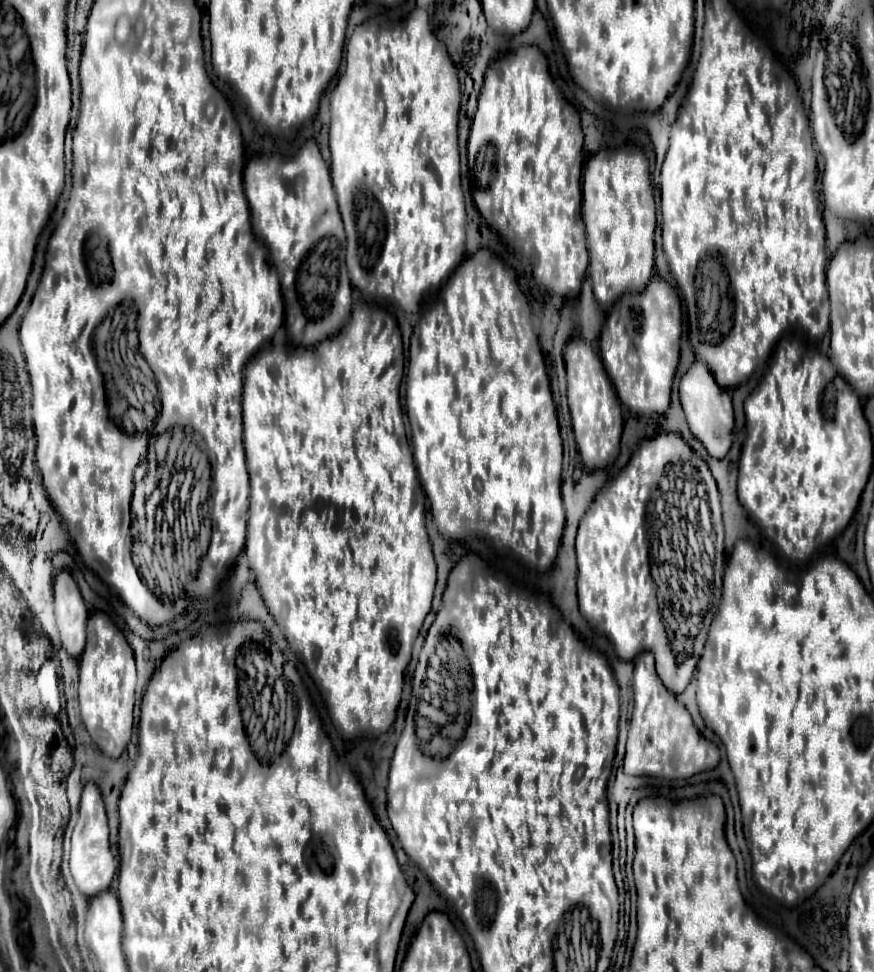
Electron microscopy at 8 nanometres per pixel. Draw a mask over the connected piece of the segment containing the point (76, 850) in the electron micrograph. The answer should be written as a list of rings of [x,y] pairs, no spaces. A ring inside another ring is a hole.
[[[86,783],[82,791],[82,801],[80,801],[80,817],[78,825],[72,833],[72,853],[70,853],[70,869],[76,887],[86,895],[94,897],[102,891],[106,891],[116,875],[118,861],[110,851],[110,841],[108,841],[108,819],[104,811],[104,801],[94,783]]]

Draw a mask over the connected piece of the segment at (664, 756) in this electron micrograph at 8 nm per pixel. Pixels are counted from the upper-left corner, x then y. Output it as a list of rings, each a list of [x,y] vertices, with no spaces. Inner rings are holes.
[[[642,653],[634,659],[634,709],[628,727],[624,773],[662,777],[662,779],[688,779],[700,771],[714,769],[720,761],[718,747],[706,741],[694,727],[690,713],[676,701],[674,695],[662,687],[654,669],[654,655]]]

